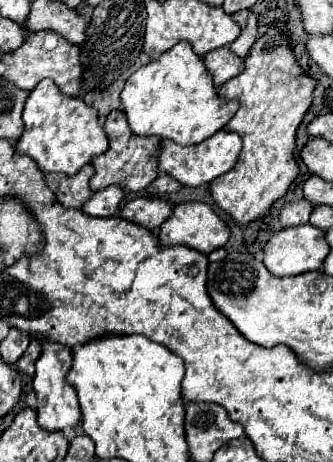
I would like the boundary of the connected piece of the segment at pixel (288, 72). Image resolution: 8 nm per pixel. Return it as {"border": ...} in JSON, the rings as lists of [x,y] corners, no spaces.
{"border":[[[268,28],[248,52],[244,72],[228,80],[218,92],[220,98],[240,102],[238,112],[224,130],[238,132],[244,148],[236,166],[228,174],[210,182],[210,192],[214,202],[240,226],[248,226],[258,216],[264,216],[270,206],[288,192],[298,176],[298,164],[294,158],[296,130],[312,104],[316,80],[300,68],[290,44],[292,40],[286,28]]]}

